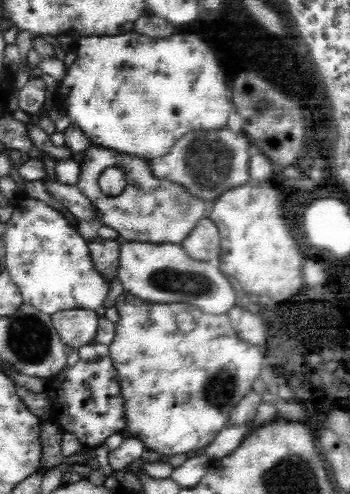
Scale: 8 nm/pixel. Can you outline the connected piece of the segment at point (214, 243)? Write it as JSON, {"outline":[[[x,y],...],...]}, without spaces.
{"outline":[[[208,215],[202,217],[196,227],[188,234],[188,237],[181,243],[181,246],[187,251],[188,256],[194,260],[215,262],[220,254],[221,241],[214,220]]]}

